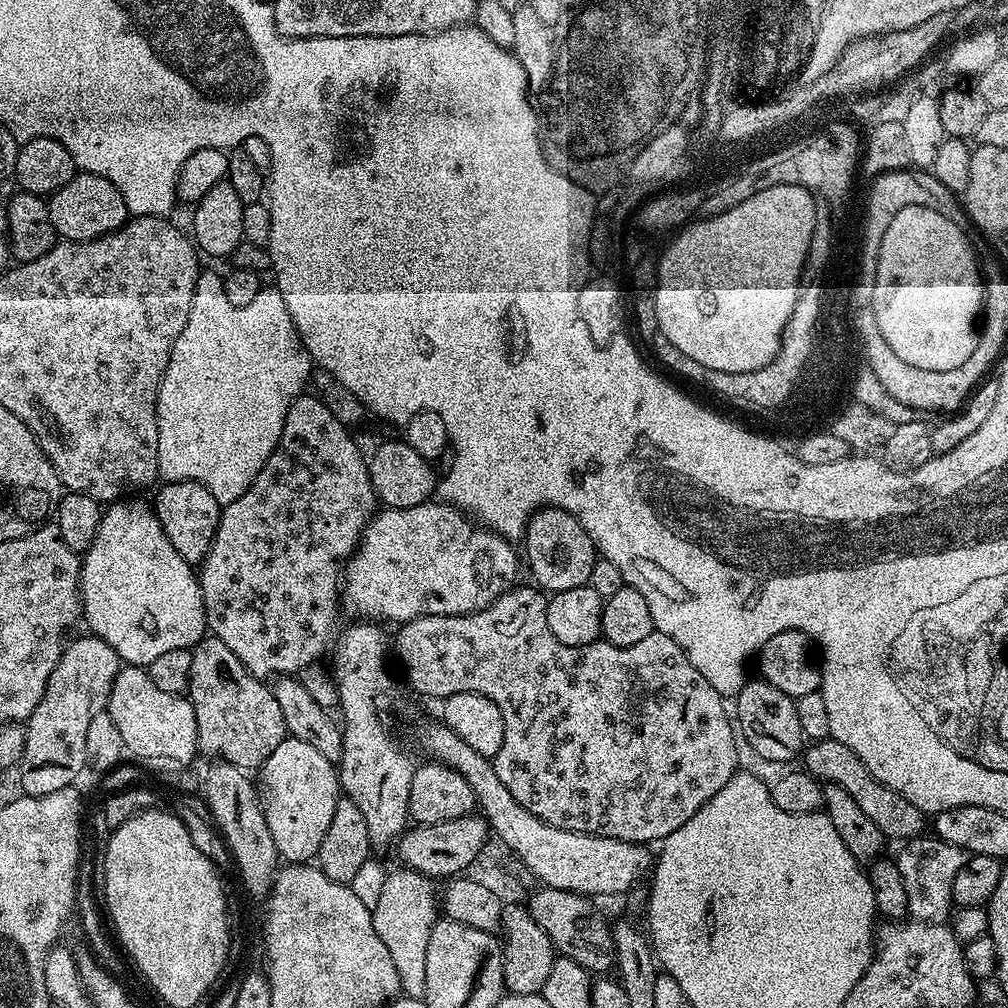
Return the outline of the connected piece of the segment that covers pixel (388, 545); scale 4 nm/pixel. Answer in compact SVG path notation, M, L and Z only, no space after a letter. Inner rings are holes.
M429 502L410 506L409 508L384 508L377 511L372 519L364 525L364 533L360 535L360 542L356 545L355 552L347 557L342 568L342 608L349 612L352 618L359 618L364 622L385 622L384 620L396 620L403 622L413 620L419 616L465 616L471 612L477 612L489 606L498 599L502 593L517 583L516 571L522 568L522 564L516 561L516 552L513 541L505 540L497 532L485 528L479 523L473 522L465 513L461 512L455 504L447 502Z

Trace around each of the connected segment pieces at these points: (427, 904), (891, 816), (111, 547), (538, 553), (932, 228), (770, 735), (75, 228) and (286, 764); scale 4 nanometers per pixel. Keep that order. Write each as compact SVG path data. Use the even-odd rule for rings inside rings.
M403 866L397 869L397 872L392 870L387 873L378 904L371 909L372 921L374 930L378 930L378 938L382 938L386 950L390 950L390 958L394 958L403 995L423 1000L426 990L426 946L430 930L438 919L438 888L421 872Z
M831 738L818 740L803 749L803 760L803 767L811 776L821 782L842 786L842 790L846 790L846 794L850 794L850 798L858 802L862 814L866 814L866 818L870 818L870 822L874 822L874 826L878 826L878 830L882 830L882 834L889 841L907 842L925 831L925 813L920 812L918 806L911 804L897 789L888 788L874 779L864 763L854 754L854 750L850 750L850 746L842 746L842 742Z
M121 498L109 503L103 509L98 534L90 547L82 553L80 561L80 602L83 619L85 621L88 619L88 624L92 627L89 628L91 635L102 638L102 642L114 646L114 650L125 665L146 666L150 662L154 662L154 658L159 658L160 655L168 653L169 650L182 650L183 648L191 650L195 648L196 643L203 640L206 635L206 625L204 623L204 599L202 598L197 569L188 564L186 558L182 558L182 554L178 554L178 550L174 550L170 538L166 538L166 530L162 530L162 522L158 522L155 507L149 501L147 504L144 500L136 499L140 498Z
M541 508L528 518L528 528L522 537L524 552L528 555L526 568L532 571L535 587L545 593L574 590L587 585L590 570L594 570L594 562L598 558L596 544L580 525L574 512L561 508Z
M912 202L909 203L909 208L899 209L882 238L870 307L877 319L878 330L882 330L882 338L886 338L890 350L894 350L894 354L898 354L902 362L918 366L918 370L954 370L954 366L962 366L962 362L966 362L966 358L974 354L978 321L986 297L982 272L976 269L976 256L964 235L965 229L954 226L949 218L942 218L934 210Z
M763 678L745 679L739 692L734 697L734 720L738 725L739 735L764 760L773 760L776 764L784 764L801 755L806 738L802 734L802 726L798 723L798 710L795 699L776 686L770 686Z
M80 172L73 180L66 182L66 186L62 186L53 192L46 200L48 213L50 214L50 222L54 226L57 237L64 240L96 240L100 236L106 236L110 232L116 232L130 219L130 213L126 202L122 198L122 194L115 186L106 178L95 176L89 172Z
M285 738L274 749L274 754L266 758L266 762L258 769L258 791L260 805L266 818L266 826L270 826L270 838L274 838L276 855L281 861L289 864L306 864L315 861L320 855L322 838L326 838L326 830L330 826L330 818L334 818L334 806L338 806L342 795L337 765L331 764L323 754L318 754L314 746L301 740Z

